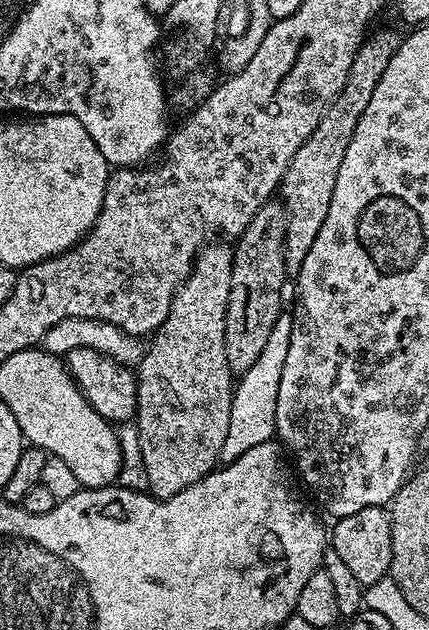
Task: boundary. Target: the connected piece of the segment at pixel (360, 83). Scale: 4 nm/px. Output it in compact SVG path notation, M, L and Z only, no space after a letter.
M372 30L360 43L353 57L353 65L347 74L346 85L339 95L327 104L317 129L313 129L305 145L297 149L297 153L287 166L287 172L283 174L281 199L287 210L285 254L288 272L298 272L325 221L325 213L329 213L329 201L333 197L333 185L337 181L337 169L341 169L341 161L345 157L345 149L349 149L349 141L353 141L357 121L361 113L365 113L365 105L369 105L373 89L381 81L389 61L399 48L401 35L397 32L374 31Z

